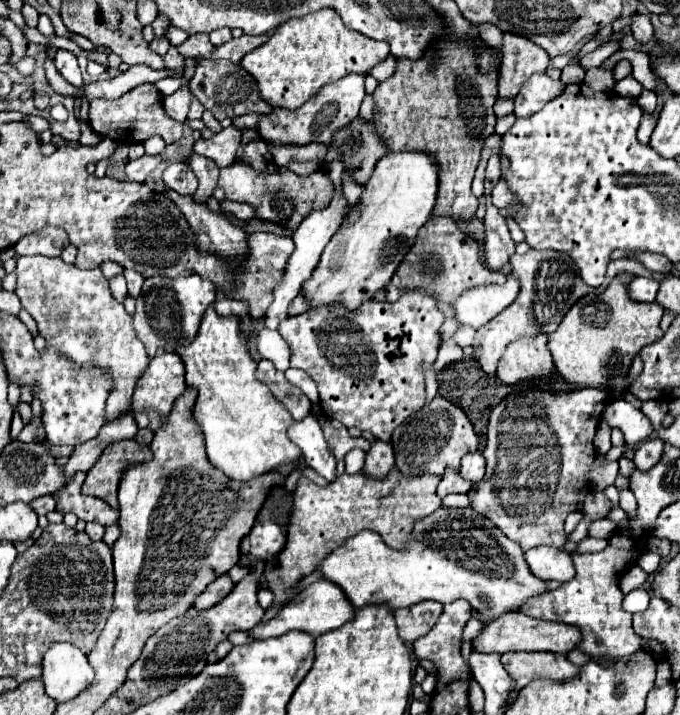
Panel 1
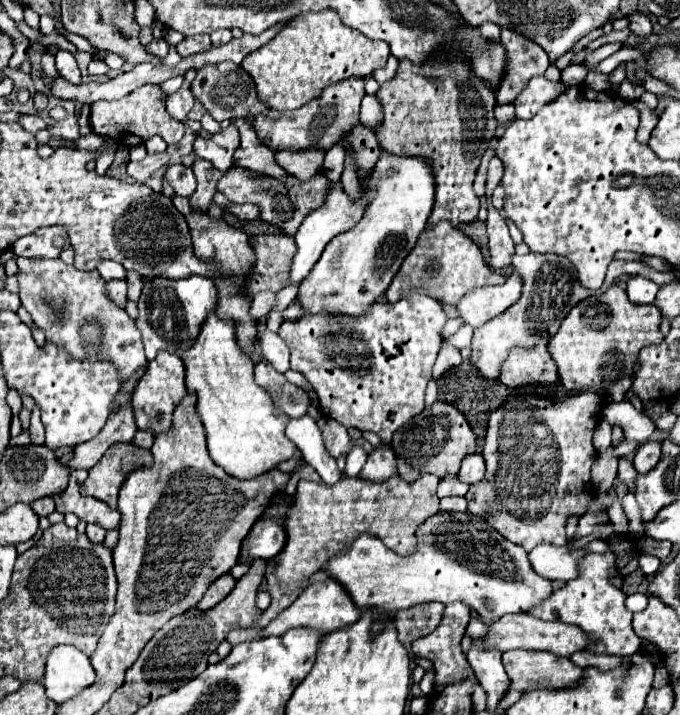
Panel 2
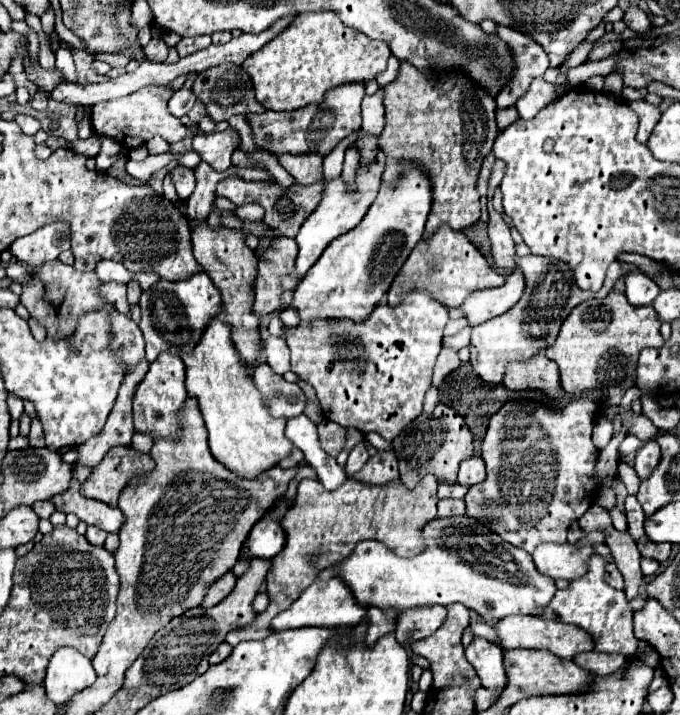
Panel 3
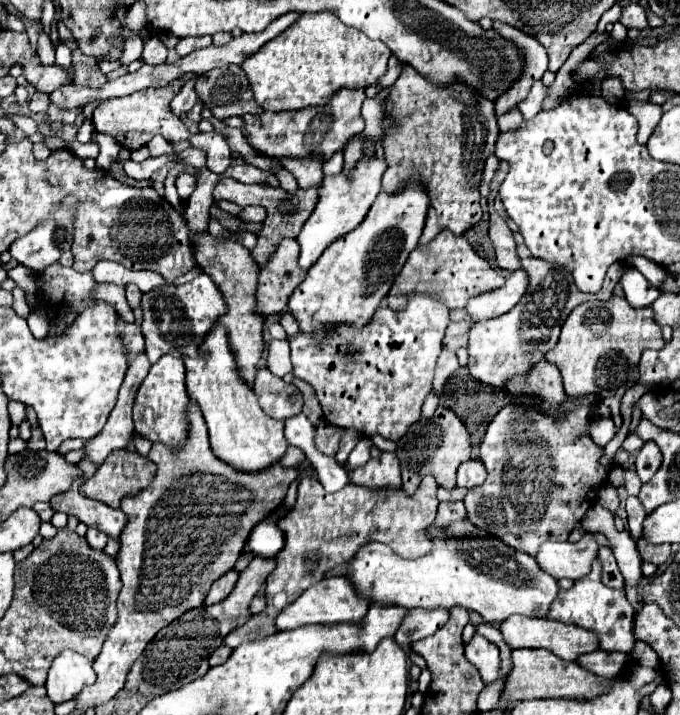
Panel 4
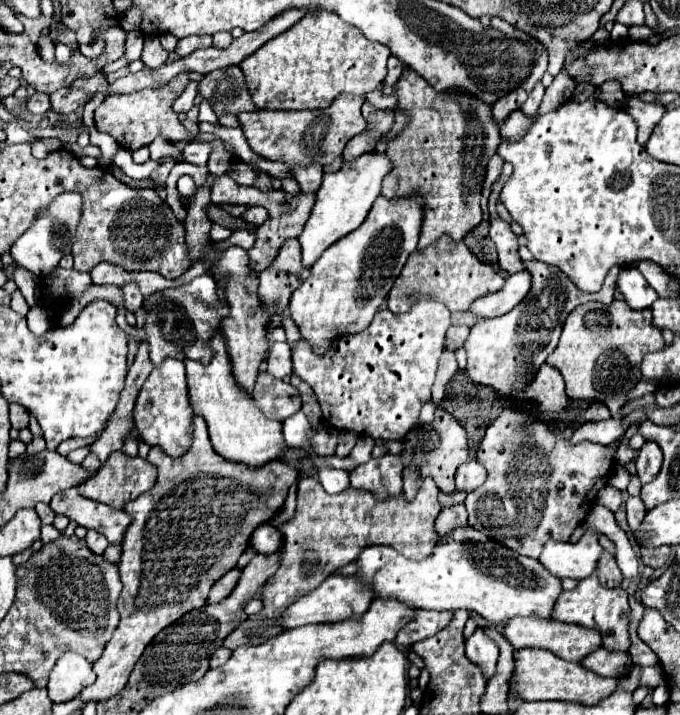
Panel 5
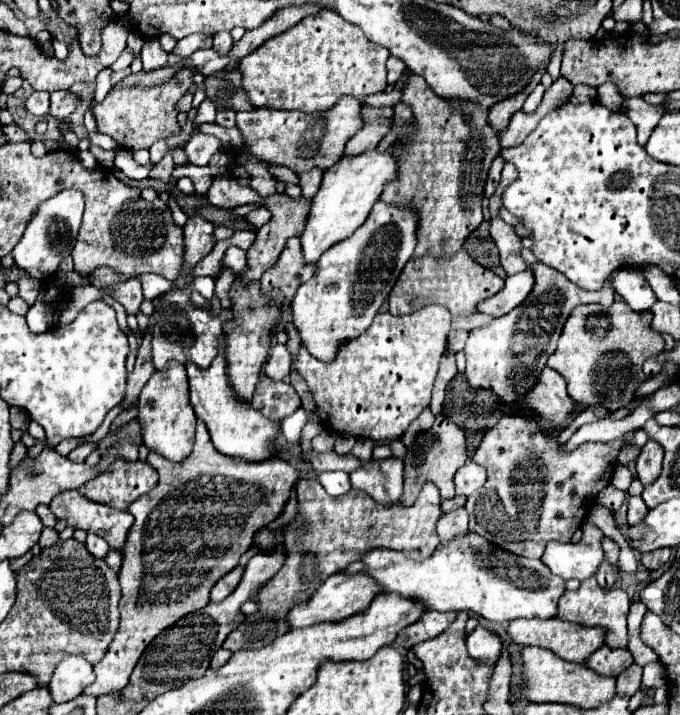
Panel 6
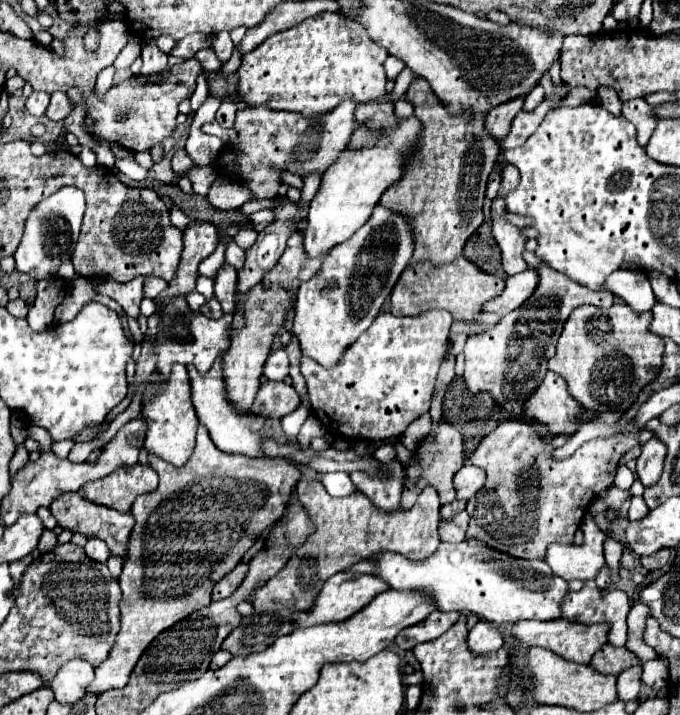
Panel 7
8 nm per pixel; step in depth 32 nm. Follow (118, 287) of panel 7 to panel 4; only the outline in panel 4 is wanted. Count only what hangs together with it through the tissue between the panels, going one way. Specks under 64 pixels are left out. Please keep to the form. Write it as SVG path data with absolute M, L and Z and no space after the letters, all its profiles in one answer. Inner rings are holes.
M128 284L128 286L126 286L126 300L128 300L128 306L130 306L130 308L138 308L138 306L140 306L142 292L138 290L136 284Z

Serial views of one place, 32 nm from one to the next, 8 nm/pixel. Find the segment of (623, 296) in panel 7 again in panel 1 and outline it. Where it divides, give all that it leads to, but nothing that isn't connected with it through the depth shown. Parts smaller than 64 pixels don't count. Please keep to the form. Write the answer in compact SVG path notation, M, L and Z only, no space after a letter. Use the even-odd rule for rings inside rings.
M634 278L630 284L628 284L628 290L630 290L630 298L634 302L654 302L656 298L656 292L658 292L658 282L652 280L652 278Z

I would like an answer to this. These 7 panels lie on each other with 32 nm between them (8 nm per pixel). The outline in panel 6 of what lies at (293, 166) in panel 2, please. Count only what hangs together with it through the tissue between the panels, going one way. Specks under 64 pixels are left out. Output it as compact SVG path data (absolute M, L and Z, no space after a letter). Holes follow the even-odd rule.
M310 170L306 174L300 174L302 196L306 199L313 198L322 182L322 170Z

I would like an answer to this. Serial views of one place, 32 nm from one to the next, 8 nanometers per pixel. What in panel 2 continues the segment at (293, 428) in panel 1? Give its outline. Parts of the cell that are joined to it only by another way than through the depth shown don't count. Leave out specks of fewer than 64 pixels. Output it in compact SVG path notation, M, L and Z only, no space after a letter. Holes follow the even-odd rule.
M310 416L290 420L286 426L286 436L296 444L304 460L320 474L326 486L334 486L342 480L344 472L336 466L336 458L326 452L318 424Z

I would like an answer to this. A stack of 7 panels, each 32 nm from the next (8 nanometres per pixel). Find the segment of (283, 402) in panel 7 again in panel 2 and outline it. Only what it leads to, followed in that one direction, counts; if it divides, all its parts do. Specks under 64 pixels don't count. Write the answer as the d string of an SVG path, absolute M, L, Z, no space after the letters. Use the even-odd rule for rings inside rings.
M268 362L256 364L256 368L254 368L254 378L256 378L258 386L264 388L264 390L270 394L274 406L276 406L282 414L286 414L286 416L290 416L290 418L300 418L300 416L306 414L306 408L308 408L308 404L310 404L306 392L304 392L300 386L290 384L290 382L288 382L282 374L278 374Z

